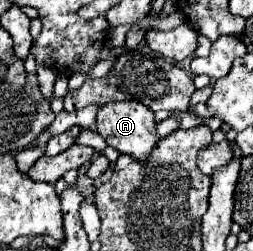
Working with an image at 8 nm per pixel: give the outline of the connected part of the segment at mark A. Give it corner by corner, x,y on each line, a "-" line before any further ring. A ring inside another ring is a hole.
115,101
115,103
103,105
97,113
97,133
107,141
107,145
139,161
145,161
145,157
149,155
149,149
153,149
153,145
157,145
159,141
155,135
153,111
141,105
139,101

